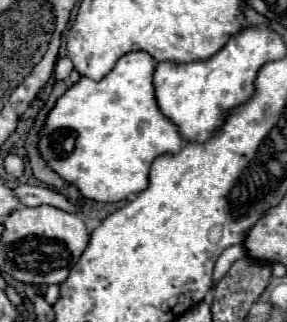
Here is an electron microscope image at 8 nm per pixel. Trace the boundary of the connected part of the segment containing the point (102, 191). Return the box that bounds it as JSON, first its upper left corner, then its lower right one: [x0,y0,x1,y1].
[37,52,183,202]

